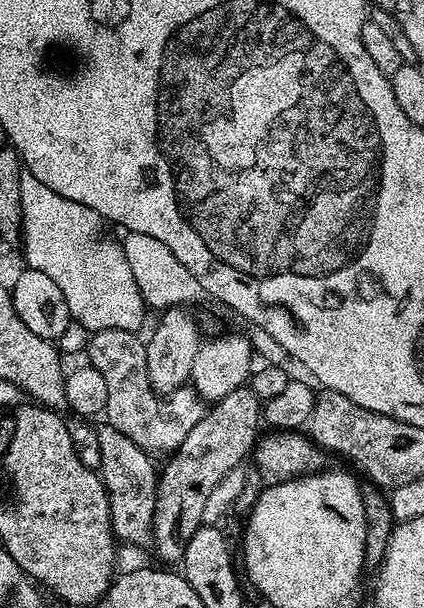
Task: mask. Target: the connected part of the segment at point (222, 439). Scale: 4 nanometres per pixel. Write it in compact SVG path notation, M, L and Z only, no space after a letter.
M249 385L232 389L232 393L228 393L211 406L214 408L203 419L197 420L195 418L191 422L188 437L184 437L182 444L167 458L170 460L167 461L166 468L161 468L158 477L158 496L156 497L154 537L152 540L152 548L154 547L155 553L166 562L163 564L181 564L186 542L190 540L192 533L196 533L198 527L203 526L204 505L208 502L208 493L212 493L212 489L216 489L216 485L220 485L224 473L242 467L245 464L245 459L247 462L248 456L253 452L255 442L260 435L258 423L260 427L263 422L262 405L263 400L258 399L256 393L252 393Z

